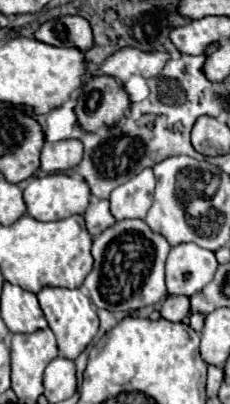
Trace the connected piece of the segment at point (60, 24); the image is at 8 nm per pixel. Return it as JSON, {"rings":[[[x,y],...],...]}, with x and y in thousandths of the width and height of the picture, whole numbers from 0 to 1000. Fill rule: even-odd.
{"rings":[[[270,40],[191,54],[148,94],[226,114],[322,114],[348,124],[400,119],[400,69],[357,40]]]}

